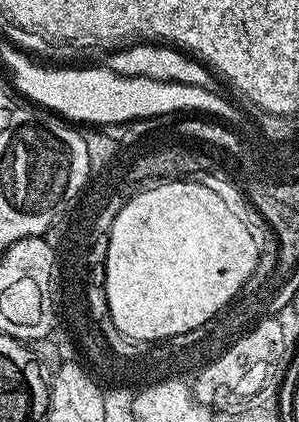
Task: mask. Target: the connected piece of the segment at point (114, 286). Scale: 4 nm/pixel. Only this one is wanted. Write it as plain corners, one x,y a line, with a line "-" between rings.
169,179
136,192
119,211
110,228
105,261
107,307
115,327
131,341
163,342
191,331
215,315
219,299
240,283
251,268
251,254
259,248
245,221
211,187
188,179

